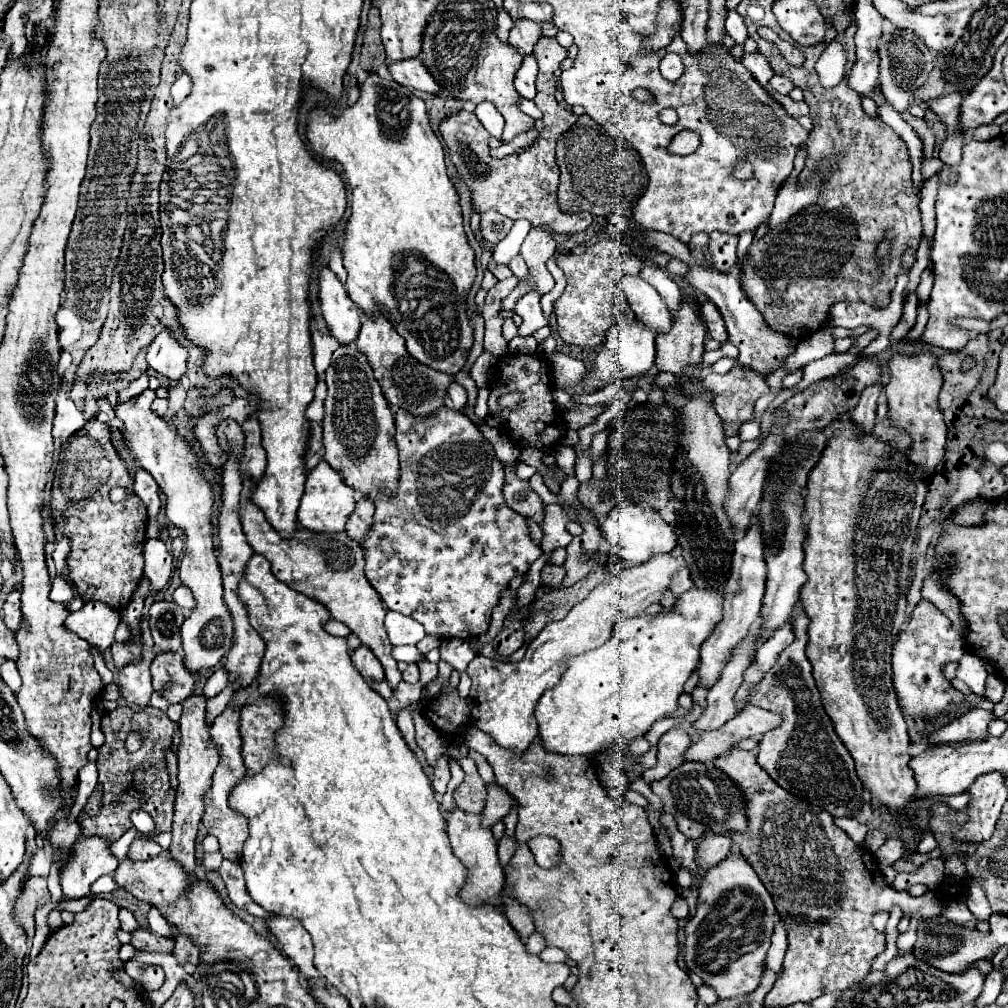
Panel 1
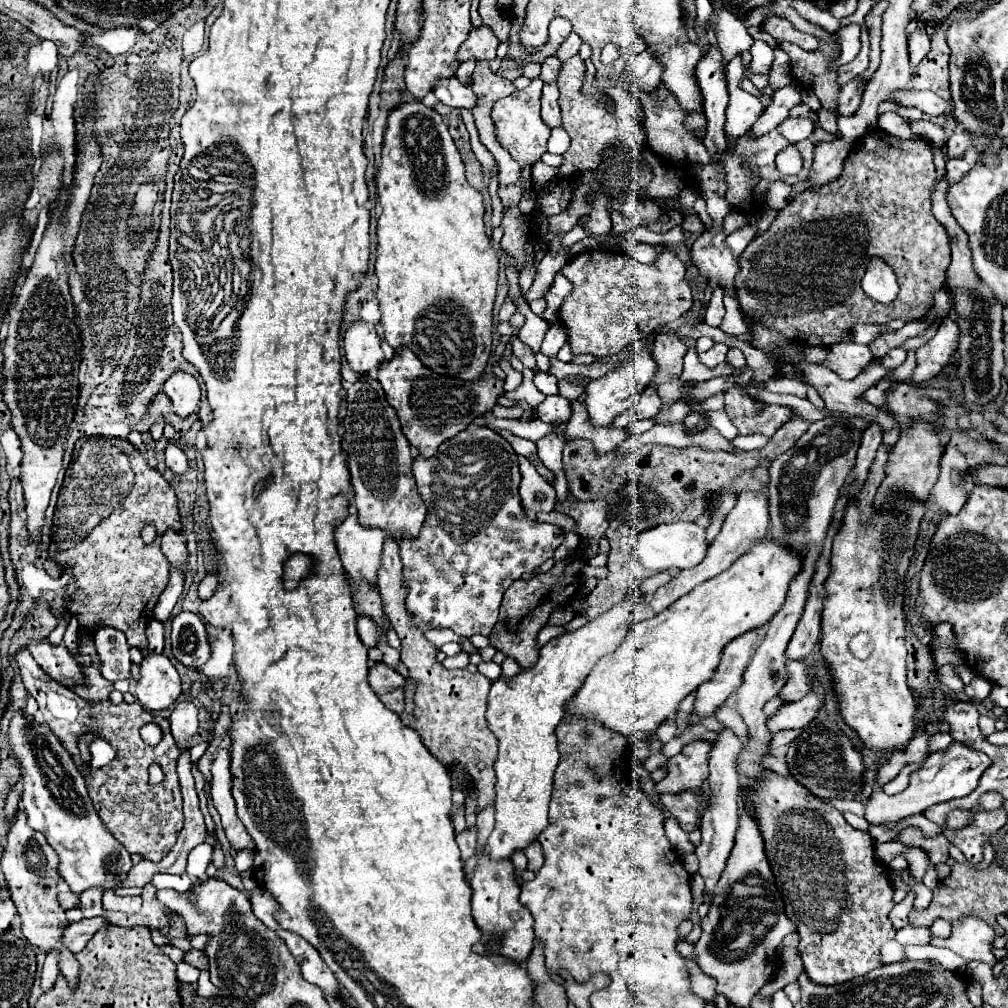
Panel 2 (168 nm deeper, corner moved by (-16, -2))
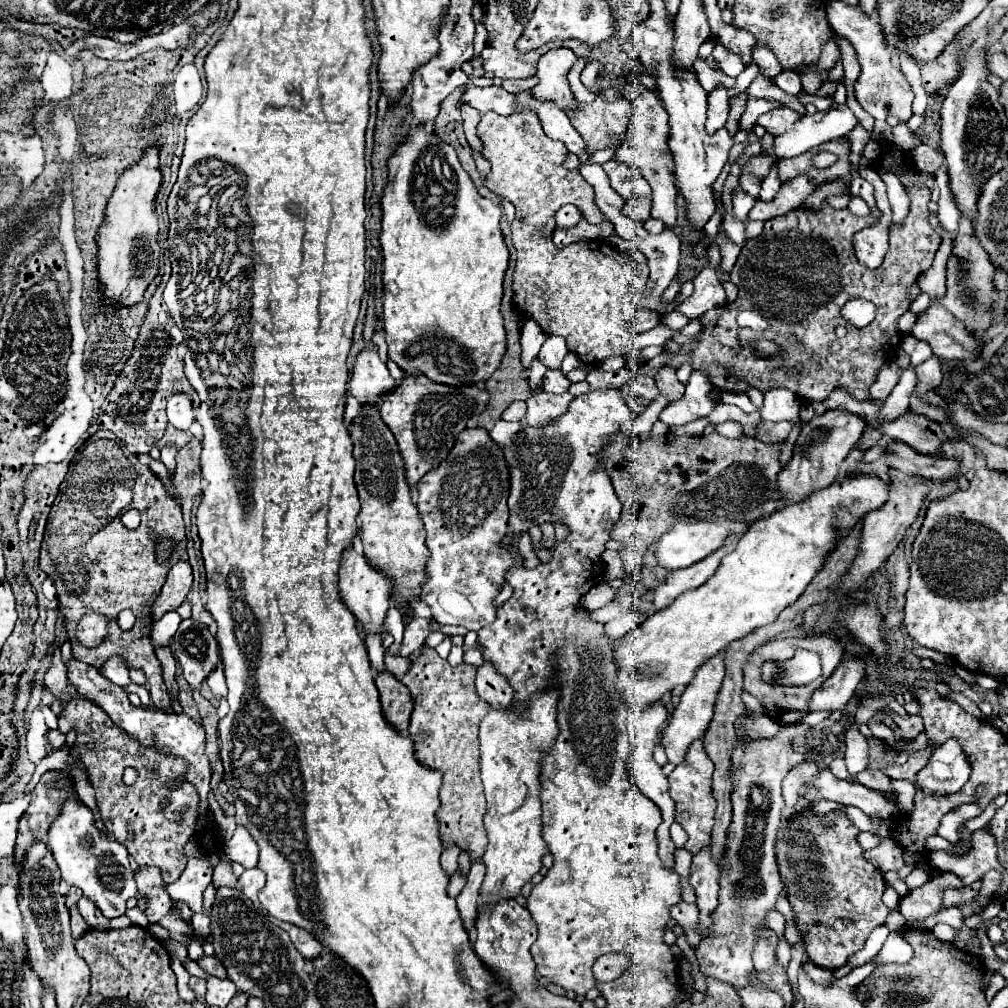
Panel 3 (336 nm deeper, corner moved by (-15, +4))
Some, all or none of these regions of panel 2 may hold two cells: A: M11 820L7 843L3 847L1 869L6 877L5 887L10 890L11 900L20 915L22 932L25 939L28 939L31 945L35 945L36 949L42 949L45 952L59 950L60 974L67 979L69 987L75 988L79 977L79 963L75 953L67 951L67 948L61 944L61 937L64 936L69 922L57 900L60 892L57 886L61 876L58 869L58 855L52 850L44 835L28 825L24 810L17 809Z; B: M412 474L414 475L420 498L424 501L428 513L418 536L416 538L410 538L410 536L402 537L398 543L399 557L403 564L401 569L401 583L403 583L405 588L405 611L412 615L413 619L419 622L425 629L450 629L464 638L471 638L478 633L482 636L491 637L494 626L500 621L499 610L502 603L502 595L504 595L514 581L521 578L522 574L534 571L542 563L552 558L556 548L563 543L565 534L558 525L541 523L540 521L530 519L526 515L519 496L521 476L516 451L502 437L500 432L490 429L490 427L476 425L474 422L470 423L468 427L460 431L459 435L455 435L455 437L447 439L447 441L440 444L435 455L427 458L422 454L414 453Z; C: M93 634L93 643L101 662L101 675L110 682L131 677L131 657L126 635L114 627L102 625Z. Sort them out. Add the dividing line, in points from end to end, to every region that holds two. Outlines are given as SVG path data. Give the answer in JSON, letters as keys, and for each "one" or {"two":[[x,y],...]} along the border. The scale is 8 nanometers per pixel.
{"A":"one","B":"one","C":"one"}

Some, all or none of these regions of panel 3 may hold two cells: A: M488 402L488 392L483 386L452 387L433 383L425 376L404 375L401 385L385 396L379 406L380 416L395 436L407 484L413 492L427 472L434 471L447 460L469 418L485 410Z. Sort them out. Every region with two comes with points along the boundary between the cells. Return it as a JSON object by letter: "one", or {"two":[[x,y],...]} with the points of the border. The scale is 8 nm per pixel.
{"A":"one"}

